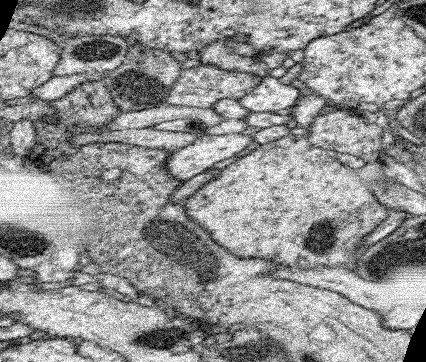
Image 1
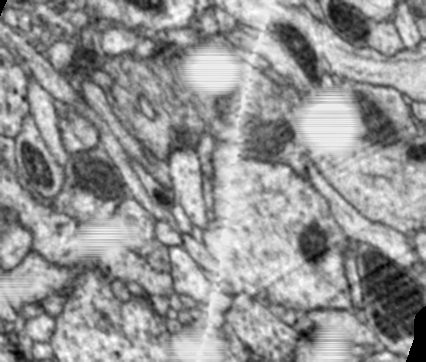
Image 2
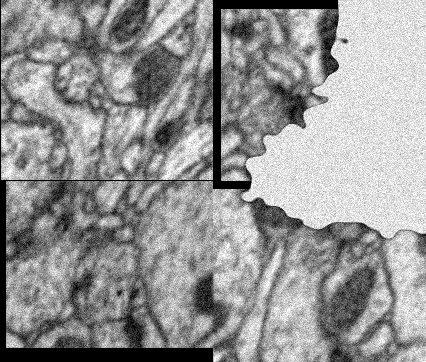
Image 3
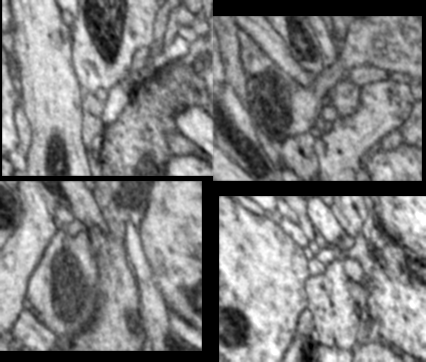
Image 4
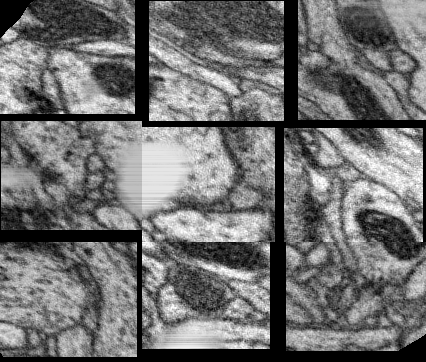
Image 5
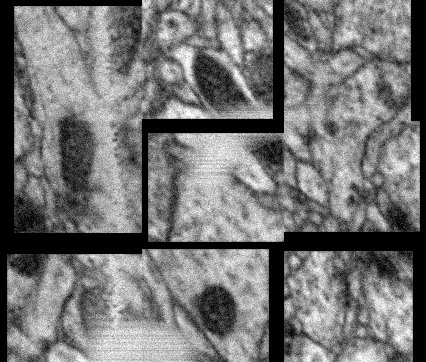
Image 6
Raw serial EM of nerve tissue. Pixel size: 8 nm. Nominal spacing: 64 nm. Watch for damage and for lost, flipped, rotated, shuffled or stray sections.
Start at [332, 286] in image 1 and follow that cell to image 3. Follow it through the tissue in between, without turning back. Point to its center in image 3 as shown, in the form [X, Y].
[244, 348]

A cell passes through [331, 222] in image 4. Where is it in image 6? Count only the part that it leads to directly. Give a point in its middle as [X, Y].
[310, 182]

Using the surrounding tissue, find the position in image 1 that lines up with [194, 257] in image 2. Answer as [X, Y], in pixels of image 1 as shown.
[265, 111]

